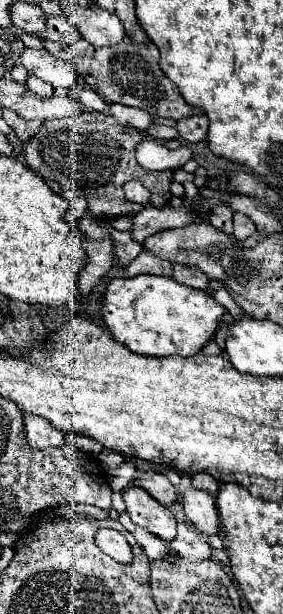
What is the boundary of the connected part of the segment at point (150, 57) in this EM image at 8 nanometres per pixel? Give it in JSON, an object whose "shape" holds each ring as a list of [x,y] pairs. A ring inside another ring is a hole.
{"shape":[[[128,36],[116,44],[116,46],[94,46],[88,40],[80,38],[72,46],[60,46],[58,42],[44,40],[44,48],[58,56],[68,60],[74,68],[78,68],[78,74],[90,84],[90,88],[98,94],[102,94],[108,102],[118,102],[134,108],[142,108],[154,116],[164,116],[164,118],[186,118],[186,116],[203,114],[200,108],[195,108],[186,104],[176,86],[170,86],[166,82],[166,74],[158,66],[160,52],[154,44],[136,44]]]}

